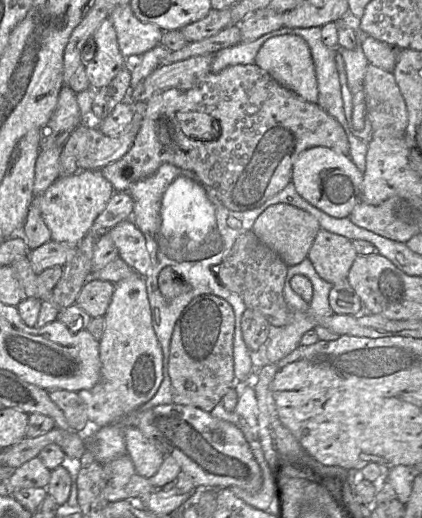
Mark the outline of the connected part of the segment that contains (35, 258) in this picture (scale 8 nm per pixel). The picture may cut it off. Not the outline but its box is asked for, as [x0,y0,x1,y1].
[27,240,76,274]

